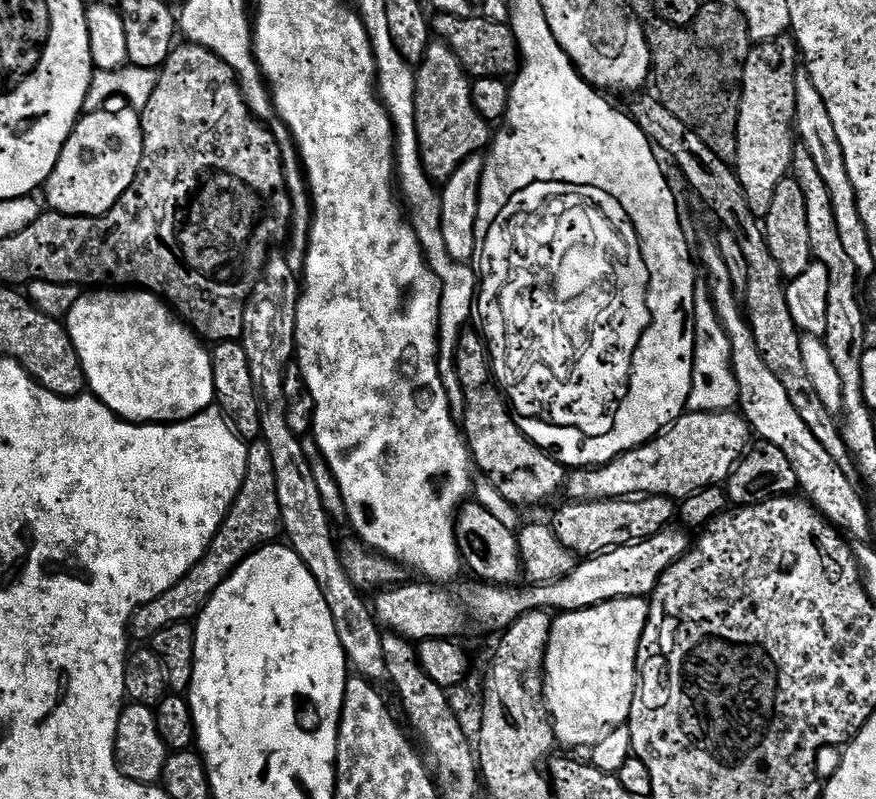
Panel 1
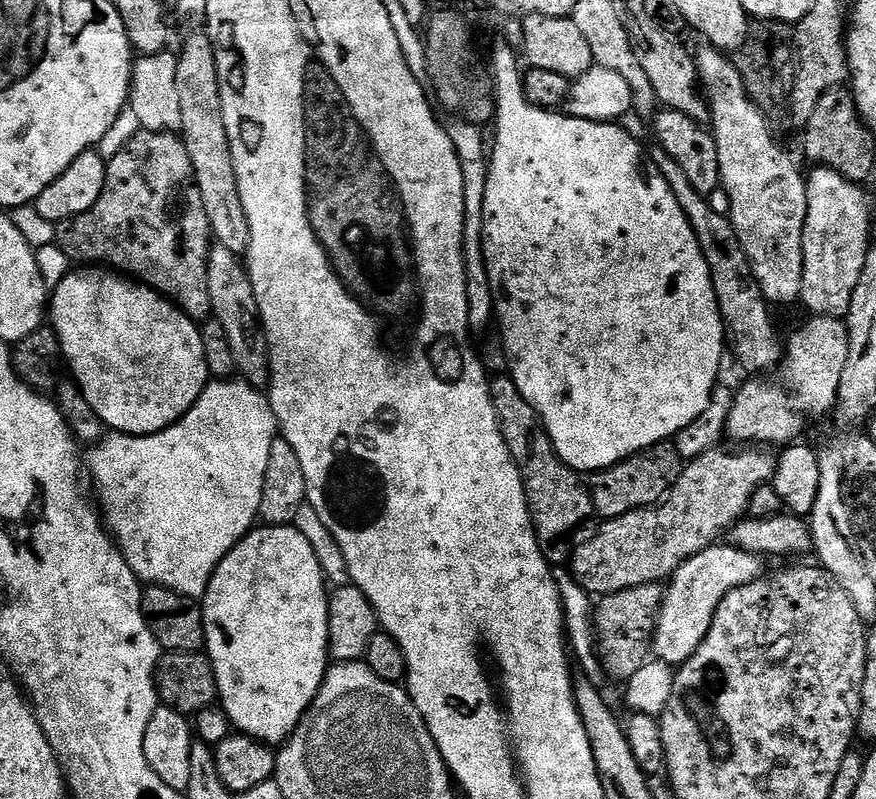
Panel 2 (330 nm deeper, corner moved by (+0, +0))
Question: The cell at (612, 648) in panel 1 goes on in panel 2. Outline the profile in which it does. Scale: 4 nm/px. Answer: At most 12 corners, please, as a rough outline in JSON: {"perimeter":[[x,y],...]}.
{"perimeter":[[720,542],[667,581],[655,659],[687,662],[761,557]]}

